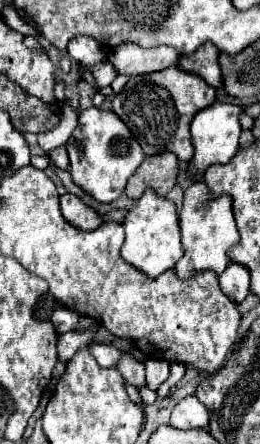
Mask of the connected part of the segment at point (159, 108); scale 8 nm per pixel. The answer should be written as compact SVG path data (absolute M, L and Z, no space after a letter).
M172 66L172 68L158 70L158 72L132 76L126 82L126 86L122 88L122 92L114 96L114 100L112 100L114 108L112 110L130 128L132 136L138 140L138 144L142 146L146 156L152 156L154 152L156 154L158 152L172 152L182 162L190 162L192 156L194 156L194 144L192 144L192 136L190 136L190 122L192 122L192 118L198 110L210 106L214 100L216 100L216 88L206 84L204 78L200 78L198 74L192 74L192 72L182 72L180 68Z

